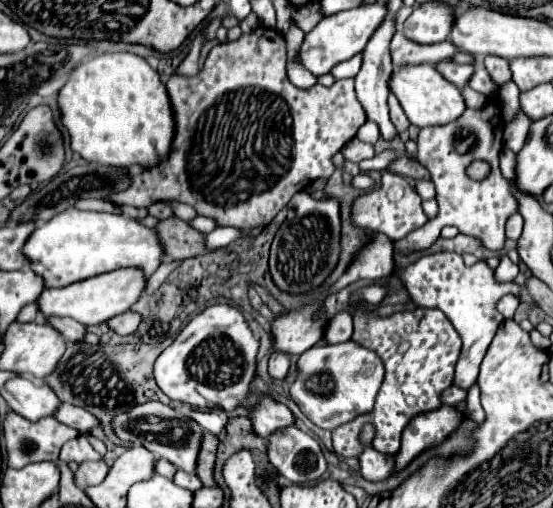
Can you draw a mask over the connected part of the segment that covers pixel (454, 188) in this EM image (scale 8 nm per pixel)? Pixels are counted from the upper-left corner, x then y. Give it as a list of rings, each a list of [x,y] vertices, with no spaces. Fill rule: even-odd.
[[[485,105],[483,109],[467,109],[463,117],[449,125],[425,127],[419,133],[417,161],[425,165],[437,189],[439,215],[428,220],[421,229],[411,231],[395,247],[403,251],[427,249],[441,233],[445,225],[455,225],[461,233],[481,239],[481,243],[491,251],[501,251],[505,247],[505,223],[511,215],[519,213],[519,201],[511,191],[511,183],[505,181],[499,169],[499,153],[503,149],[503,127],[497,105]],[[473,159],[485,159],[491,163],[491,175],[485,181],[471,181],[465,175],[465,165]]]

